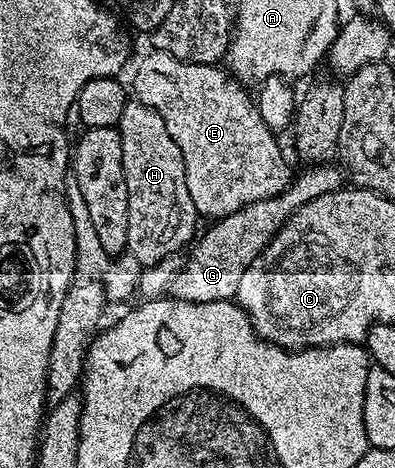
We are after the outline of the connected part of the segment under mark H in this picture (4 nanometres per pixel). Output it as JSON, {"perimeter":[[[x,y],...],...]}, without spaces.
{"perimeter":[[[135,99],[124,106],[118,128],[128,196],[127,252],[138,259],[142,267],[156,265],[162,259],[179,254],[179,249],[197,236],[198,214],[186,187],[182,151],[178,143],[170,139],[162,115]]]}

